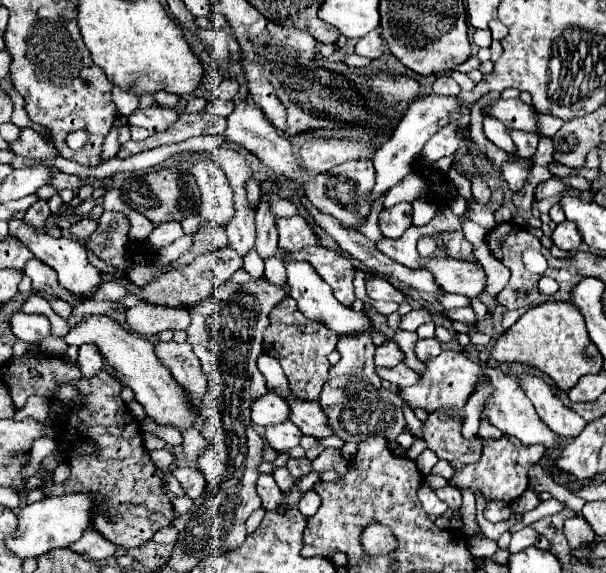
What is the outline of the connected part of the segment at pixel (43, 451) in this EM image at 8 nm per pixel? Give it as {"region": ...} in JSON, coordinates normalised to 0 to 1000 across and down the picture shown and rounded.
{"region":[[[69,764],[69,768],[56,771],[53,799],[50,799],[50,810],[43,813],[43,834],[50,834],[63,820],[63,810],[69,806],[69,799],[76,799],[89,782],[92,782],[92,775],[86,764]]]}

